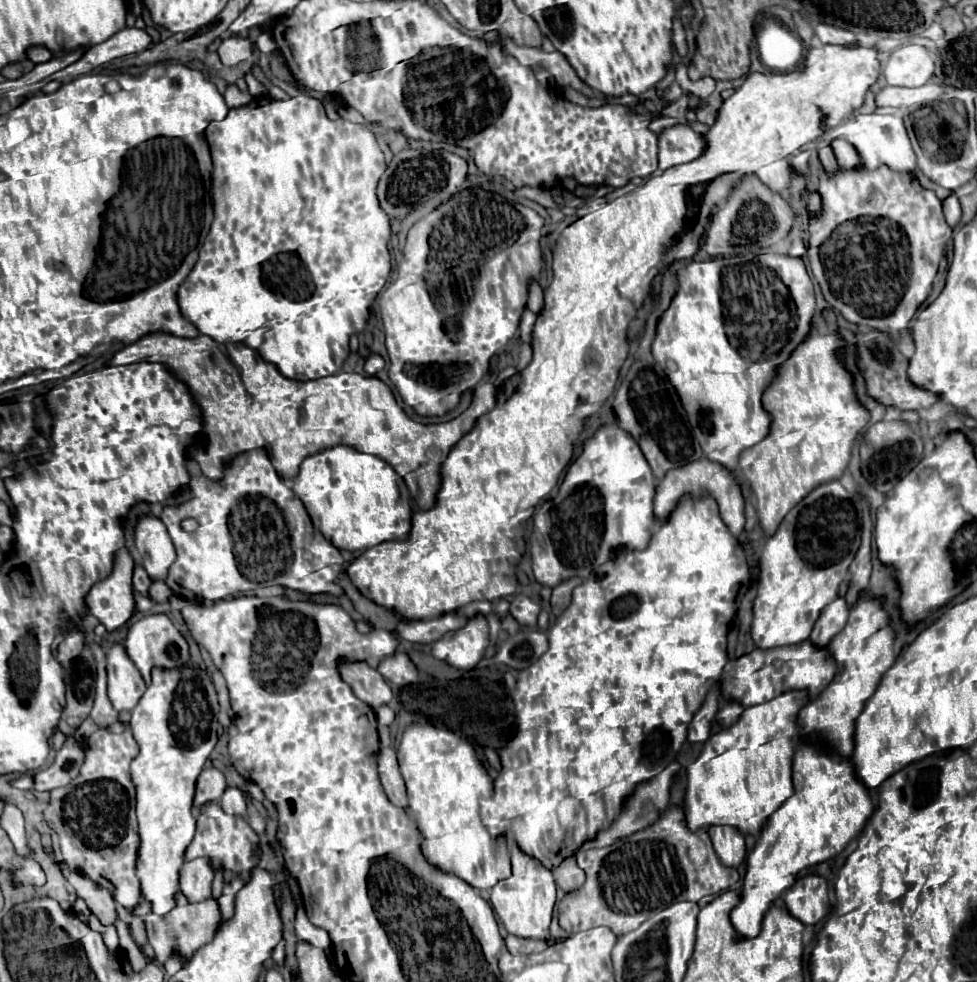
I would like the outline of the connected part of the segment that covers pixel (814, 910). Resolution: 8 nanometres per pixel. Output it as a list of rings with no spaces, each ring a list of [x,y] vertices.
[[[818,875],[800,877],[784,895],[782,895],[786,911],[802,921],[804,925],[820,923],[830,907],[828,899],[828,883]]]

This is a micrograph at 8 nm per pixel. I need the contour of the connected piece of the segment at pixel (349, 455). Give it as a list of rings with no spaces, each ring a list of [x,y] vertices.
[[[338,445],[326,451],[320,451],[316,455],[310,455],[304,459],[300,465],[300,473],[294,479],[294,493],[300,497],[304,503],[314,527],[336,547],[336,549],[346,549],[346,551],[360,551],[360,549],[370,549],[378,543],[392,541],[392,539],[406,539],[410,531],[410,493],[404,483],[404,479],[396,473],[386,461],[360,453],[352,447]]]

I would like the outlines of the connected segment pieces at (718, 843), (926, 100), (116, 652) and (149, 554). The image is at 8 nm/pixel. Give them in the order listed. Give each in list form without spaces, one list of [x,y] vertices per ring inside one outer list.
[[[710,827],[708,835],[712,839],[712,845],[716,849],[718,859],[726,867],[738,867],[746,857],[744,837],[734,827]]]
[[[924,85],[916,89],[906,89],[906,87],[884,87],[876,95],[876,105],[878,107],[922,107],[930,105],[934,99],[942,95],[942,87],[938,85]]]
[[[122,643],[112,645],[106,653],[108,669],[108,699],[116,711],[132,711],[146,691],[146,683],[134,667],[132,659],[126,655]]]
[[[144,517],[136,527],[136,549],[140,563],[152,581],[166,579],[166,571],[176,559],[172,539],[164,523],[156,517]]]

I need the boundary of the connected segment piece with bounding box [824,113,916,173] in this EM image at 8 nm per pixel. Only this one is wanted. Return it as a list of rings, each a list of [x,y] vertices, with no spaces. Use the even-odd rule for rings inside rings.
[[[880,113],[856,115],[852,119],[844,121],[842,125],[826,131],[824,139],[828,139],[828,141],[846,139],[848,143],[852,143],[858,149],[858,153],[860,153],[860,157],[862,157],[862,161],[864,161],[864,165],[868,169],[878,169],[884,163],[894,171],[908,171],[908,173],[916,171],[914,151],[910,147],[906,127],[904,127],[904,123],[902,123],[902,119],[898,115],[880,115]]]

